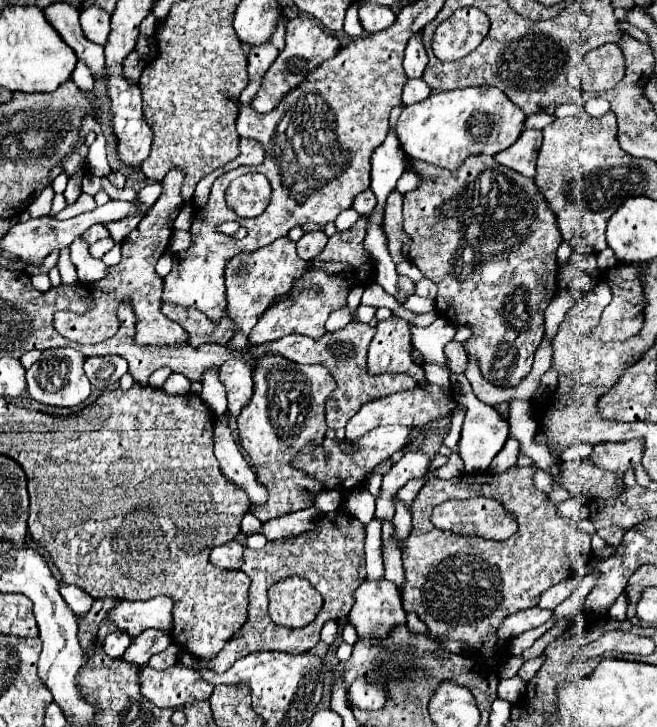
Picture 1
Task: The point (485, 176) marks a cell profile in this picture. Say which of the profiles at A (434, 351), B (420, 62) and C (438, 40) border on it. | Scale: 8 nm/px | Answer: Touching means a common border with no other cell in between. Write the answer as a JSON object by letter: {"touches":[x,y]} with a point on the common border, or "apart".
{"A":{"touches":[447,320]},"B":"apart","C":"apart"}

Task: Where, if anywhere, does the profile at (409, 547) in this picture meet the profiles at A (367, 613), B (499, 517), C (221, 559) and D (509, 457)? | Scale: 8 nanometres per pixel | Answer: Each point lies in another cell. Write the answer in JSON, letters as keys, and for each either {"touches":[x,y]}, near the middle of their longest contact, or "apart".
{"A":{"touches":[402,603]},"B":{"touches":[475,536]},"C":"apart","D":{"touches":[503,472]}}

